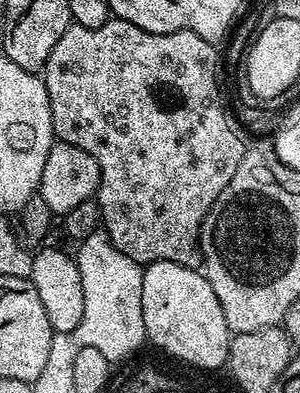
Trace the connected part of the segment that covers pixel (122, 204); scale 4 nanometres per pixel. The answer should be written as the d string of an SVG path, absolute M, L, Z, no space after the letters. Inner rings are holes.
M112 17L105 24L101 24L101 28L85 28L72 24L65 32L65 36L57 40L47 65L42 71L43 83L49 92L49 108L55 137L58 141L68 142L89 152L89 156L97 160L99 165L97 201L102 229L107 231L111 242L117 249L128 254L137 263L172 262L192 268L198 267L203 260L203 250L199 246L199 233L205 216L209 208L213 208L217 196L225 192L225 184L233 180L233 172L237 172L243 159L245 142L239 139L240 131L233 125L228 111L227 114L223 111L223 102L219 99L219 54L215 50L218 49L212 43L206 42L201 36L188 30L178 30L172 34L154 34L145 32L125 20Z

